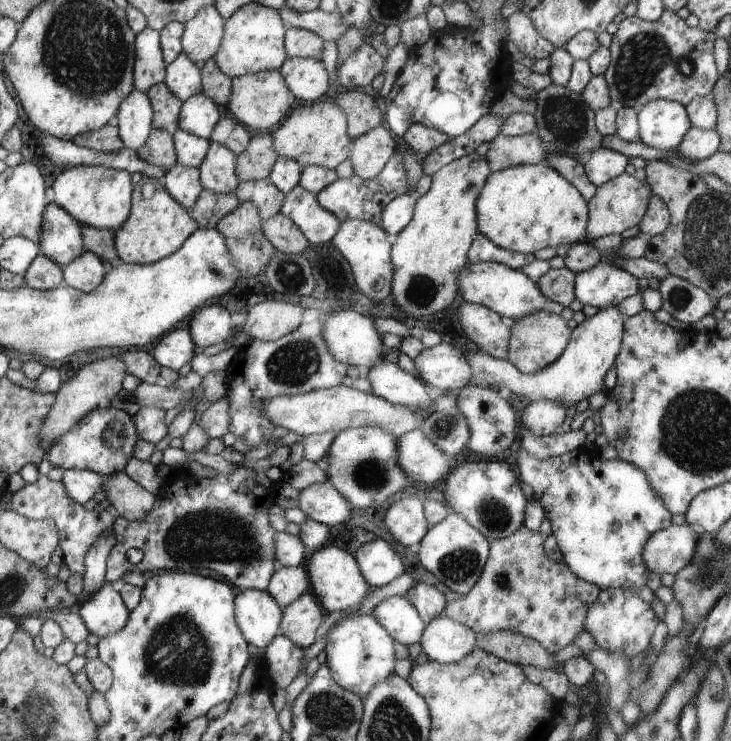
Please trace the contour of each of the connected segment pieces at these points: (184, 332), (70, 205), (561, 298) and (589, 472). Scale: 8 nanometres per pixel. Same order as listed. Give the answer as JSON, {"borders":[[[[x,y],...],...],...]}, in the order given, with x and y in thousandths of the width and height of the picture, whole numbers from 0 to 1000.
{"borders":[[[[257,441],[234,445],[218,456],[207,482],[219,494],[244,501],[268,479],[265,468],[267,462]]],[[[142,224],[96,225],[74,243],[71,251],[71,273],[86,279],[112,304],[138,309],[163,309],[174,298],[179,287],[179,267],[183,252],[179,235]]],[[[774,360],[752,363],[736,377],[736,383],[751,404],[777,414],[787,404],[787,372],[788,368]]],[[[711,603],[709,632],[711,642],[728,656],[728,675],[741,682],[744,699],[752,703],[770,757],[787,776],[822,795],[866,795],[882,789],[882,775],[889,769],[880,757],[880,737],[895,719],[918,709],[921,694],[896,665],[880,634],[848,619],[825,619],[815,609],[800,605],[736,621]]]]}

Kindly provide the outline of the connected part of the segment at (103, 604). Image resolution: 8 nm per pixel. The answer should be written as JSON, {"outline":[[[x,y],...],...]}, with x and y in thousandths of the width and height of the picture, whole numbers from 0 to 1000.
{"outline":[[[146,785],[133,800],[119,806],[107,823],[122,853],[137,862],[161,853],[179,831],[167,803],[153,789],[155,787]]]}

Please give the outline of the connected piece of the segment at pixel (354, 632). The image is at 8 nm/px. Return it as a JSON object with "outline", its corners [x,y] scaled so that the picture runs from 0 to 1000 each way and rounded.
{"outline":[[[487,827],[465,835],[453,845],[443,864],[446,896],[453,900],[460,920],[466,927],[495,938],[497,942],[512,924],[539,907],[539,896],[543,891],[539,888],[539,862],[524,845],[520,845],[516,834],[509,829]]]}

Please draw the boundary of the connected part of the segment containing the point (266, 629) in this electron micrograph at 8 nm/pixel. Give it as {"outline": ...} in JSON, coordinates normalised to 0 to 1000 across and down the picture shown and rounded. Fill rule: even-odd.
{"outline":[[[334,795],[321,807],[321,835],[342,872],[357,879],[378,861],[387,821],[367,798]]]}

